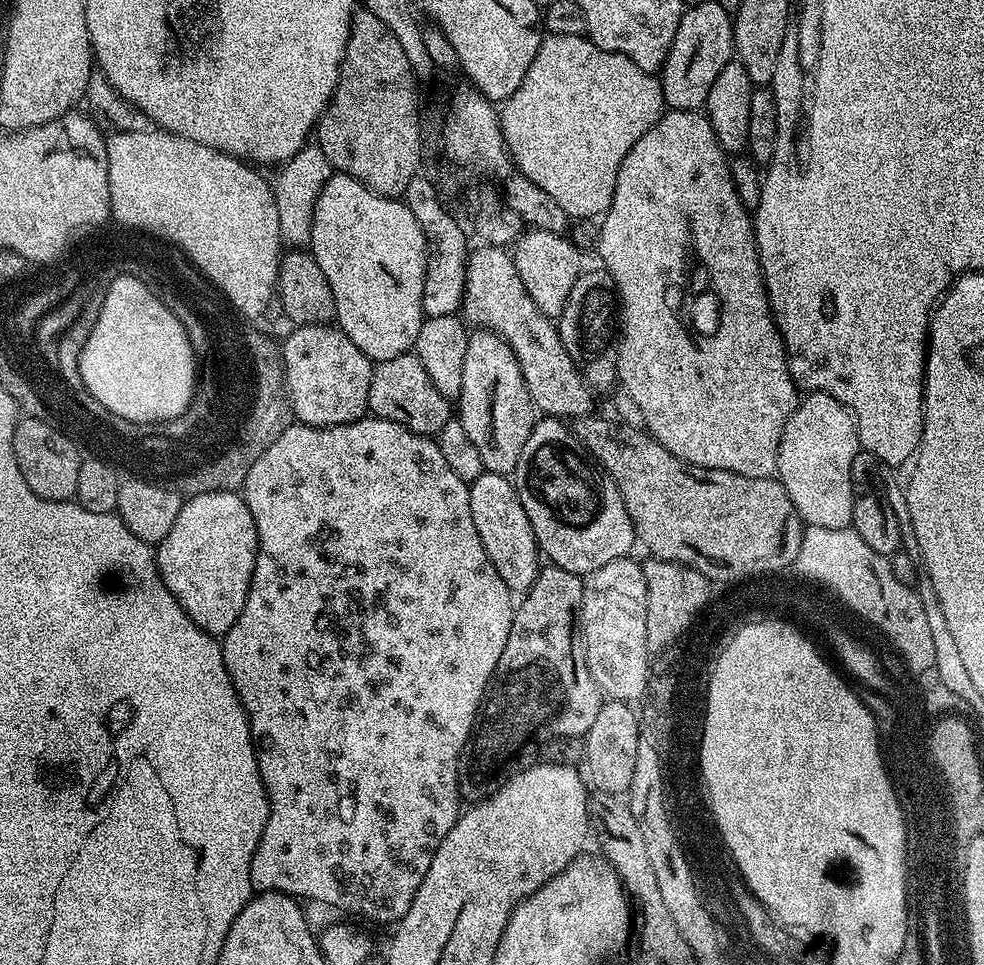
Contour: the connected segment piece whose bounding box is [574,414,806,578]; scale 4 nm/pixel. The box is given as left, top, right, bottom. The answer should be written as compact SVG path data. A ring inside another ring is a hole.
M596 414L579 417L574 424L574 435L576 441L615 482L637 541L641 545L644 543L655 559L675 562L694 559L697 567L722 578L739 578L751 572L754 565L774 559L785 570L795 565L806 524L778 479L771 476L746 478L726 470L686 464L670 454L670 450L662 447L645 429L626 426L616 418L599 420Z

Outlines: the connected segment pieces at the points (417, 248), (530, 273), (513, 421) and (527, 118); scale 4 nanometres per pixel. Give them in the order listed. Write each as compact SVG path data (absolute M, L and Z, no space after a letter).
M333 174L322 186L312 215L310 239L312 256L322 266L326 282L334 294L335 323L373 362L398 358L416 347L418 330L425 322L422 306L424 271L428 265L428 241L418 226L418 218L403 199L380 196L353 176Z
M533 228L516 240L514 250L516 252L513 251L511 257L518 270L518 278L522 278L522 286L526 286L526 294L530 294L534 306L538 306L542 314L560 317L566 306L566 298L570 298L570 290L582 271L581 249L567 235Z
M477 329L468 338L465 365L462 366L462 390L456 399L457 419L462 422L470 442L477 447L485 471L509 475L515 471L522 447L532 433L536 421L536 407L526 389L521 367L513 348L491 329Z
M548 34L541 39L538 54L534 54L534 62L530 62L530 70L526 70L526 78L522 78L522 86L518 86L518 90L514 90L514 94L510 94L510 98L503 101L499 109L500 133L504 139L504 145L508 147L508 159L512 161L515 171L530 178L534 186L546 190L546 194L550 194L550 198L554 198L554 202L558 202L558 206L566 210L569 218L600 218L608 211L610 202L614 198L614 182L618 178L618 166L622 166L622 158L626 158L630 146L634 146L634 142L638 142L638 138L642 138L646 130L650 130L660 121L665 111L664 89L661 88L659 79L653 73L643 72L638 66L634 66L634 62L630 62L630 58L622 54L607 52L594 46L594 42L588 39L587 35L554 36Z

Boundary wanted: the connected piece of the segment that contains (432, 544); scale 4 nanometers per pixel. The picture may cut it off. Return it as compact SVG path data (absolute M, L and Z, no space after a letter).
M365 418L365 419L362 419L362 420L356 420L356 421L355 421L355 422L354 422L354 423L352 423L352 424L339 424L339 425L338 425L338 426L334 426L334 427L333 427L333 428L315 428L315 427L314 427L314 426L310 426L310 425L309 425L309 424L302 424L302 423L299 423L299 422L294 422L294 423L293 423L293 424L292 424L292 425L291 425L291 426L290 426L290 427L288 427L288 428L287 428L287 429L286 429L286 430L282 430L282 435L280 435L280 436L279 436L279 437L278 437L278 439L276 439L276 441L275 441L275 442L270 442L270 446L266 446L266 450L265 450L265 451L264 451L264 453L263 453L263 454L262 454L262 458L258 458L258 462L254 462L254 466L250 466L250 470L249 470L249 471L248 471L248 473L247 473L247 474L246 474L246 482L245 482L245 483L244 483L244 486L243 486L243 489L242 489L242 495L243 495L243 497L244 497L244 501L245 501L245 502L246 502L246 506L247 506L247 507L248 507L248 509L249 509L249 510L250 510L250 514L251 514L251 515L252 515L252 517L253 517L253 518L254 518L254 526L255 526L255 527L256 527L256 533L257 533L257 534L258 534L258 548L257 548L257 549L256 549L256 565L255 565L255 566L254 566L254 574L253 574L253 575L252 575L252 581L251 581L251 582L250 582L250 590L249 590L249 591L248 591L248 597L247 597L247 598L246 598L246 606L245 606L245 607L244 607L244 609L243 609L243 610L242 610L242 614L241 614L241 615L240 615L240 617L239 617L239 618L238 618L238 622L234 622L234 626L230 626L230 630L229 630L229 631L228 631L228 632L225 632L225 633L224 633L224 635L223 635L223 637L222 637L222 658L223 658L223 659L224 659L224 665L225 665L225 666L226 666L226 670L227 670L227 671L228 671L228 673L229 673L229 674L230 674L230 678L231 678L231 679L232 679L232 685L233 685L233 686L234 686L234 690L235 690L235 691L236 691L236 693L237 693L237 694L238 694L238 698L239 698L239 699L240 699L240 701L241 701L241 702L242 702L242 706L243 706L243 707L244 707L244 709L245 709L245 710L246 710L246 711L248 711L248 725L250 725L250 727L251 727L251 728L252 728L252 738L253 738L253 741L254 741L254 743L255 743L255 746L256 746L256 757L257 757L257 758L258 758L258 770L259 770L259 771L260 771L260 777L261 777L261 778L262 778L262 782L263 782L263 783L264 783L264 789L265 789L265 790L266 790L266 794L267 794L267 795L268 795L268 817L267 817L267 818L266 818L266 830L262 830L262 838L261 838L261 839L260 839L260 841L259 841L259 842L258 842L258 846L257 846L257 847L256 847L256 852L255 852L255 854L254 854L254 855L253 855L253 856L252 856L252 865L251 865L251 866L250 866L250 882L251 882L251 883L252 883L252 887L253 887L253 889L255 889L255 891L256 891L256 892L257 892L257 893L262 893L262 892L280 892L280 893L282 893L282 894L283 894L283 895L284 895L284 896L290 896L290 897L293 897L293 898L299 898L299 899L300 899L300 900L301 900L301 901L304 901L304 900L317 900L317 902L318 902L318 903L320 903L320 904L329 904L329 906L330 906L330 907L332 907L332 908L341 908L341 910L342 910L342 911L344 911L344 912L353 912L353 914L354 914L354 915L356 915L356 916L361 916L361 918L362 918L362 919L364 919L364 920L373 920L373 922L374 922L374 923L376 923L376 924L389 924L389 926L392 926L392 925L395 925L395 924L396 924L396 923L397 923L397 922L399 922L399 921L400 921L400 919L401 919L401 918L403 918L403 917L404 917L404 915L405 915L405 914L406 914L406 910L410 910L410 902L414 902L414 894L418 894L418 886L422 886L422 878L426 878L426 870L430 870L430 862L431 862L431 861L432 861L432 859L433 859L433 858L434 858L434 854L435 854L435 853L436 853L436 851L437 851L437 850L438 850L438 846L439 846L439 845L440 845L440 843L441 843L441 842L442 842L442 838L446 838L446 834L450 834L450 830L451 830L451 829L452 829L452 828L453 828L453 827L454 827L454 825L456 825L456 820L457 820L457 819L458 819L458 818L459 818L459 816L460 816L460 814L461 814L461 811L462 811L462 797L461 797L461 794L460 794L460 788L459 788L459 778L460 778L460 773L459 773L459 770L460 770L460 764L461 764L461 756L462 756L462 755L463 755L463 753L464 753L464 748L465 748L465 747L467 747L467 745L468 745L468 739L470 739L470 737L471 737L471 734L472 734L472 728L473 728L473 727L474 727L474 726L475 726L475 720L476 720L476 714L477 714L477 712L478 712L478 711L479 711L479 709L480 709L480 703L482 703L482 702L483 702L483 696L484 696L484 694L485 694L485 692L486 692L486 690L487 690L487 688L488 688L488 685L489 685L489 684L490 684L490 682L491 682L491 680L492 680L492 676L493 676L493 675L494 675L494 674L495 674L495 667L496 667L496 666L498 666L498 660L499 660L499 659L500 659L500 657L501 657L501 655L502 655L502 650L505 650L505 648L506 648L506 640L507 640L507 639L508 639L508 637L509 637L509 635L510 635L510 626L511 626L511 625L512 625L512 614L513 614L513 611L514 611L514 593L512 593L512 591L510 591L510 589L508 589L508 587L507 587L507 586L506 586L506 582L502 582L502 577L500 577L500 576L499 576L499 574L498 574L498 570L494 570L494 566L493 566L493 565L492 565L492 563L491 563L491 562L490 562L490 558L489 558L489 557L488 557L488 555L487 555L487 554L486 554L486 550L485 550L485 549L484 549L484 547L483 547L483 546L482 546L482 538L478 538L478 529L477 529L477 528L475 528L475 526L474 526L474 518L473 518L473 516L471 516L471 515L470 515L470 494L469 494L469 493L468 493L468 485L469 485L469 481L467 481L467 480L463 480L463 479L462 479L462 478L458 478L458 474L454 474L454 470L450 470L450 465L448 465L448 464L447 464L447 463L446 463L446 458L442 458L442 450L438 450L438 446L437 446L437 445L436 445L436 442L435 442L435 439L433 439L433 437L431 437L431 436L419 436L419 435L418 435L418 433L416 433L416 432L411 432L411 431L410 431L410 430L406 430L406 426L402 426L402 425L401 425L401 424L399 424L399 423L398 423L398 422L390 422L390 421L389 421L389 420L378 420L378 419L375 419L375 418Z

